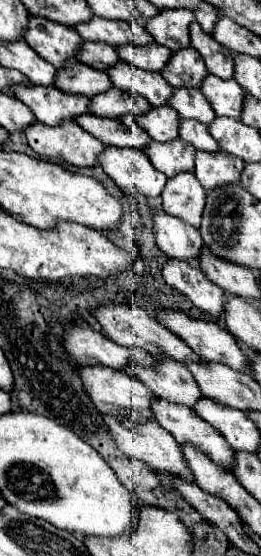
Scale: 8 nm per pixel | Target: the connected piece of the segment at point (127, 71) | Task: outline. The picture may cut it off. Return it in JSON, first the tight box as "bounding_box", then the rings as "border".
{"bounding_box":[107,63,173,107],"border":[[[117,63],[117,67],[111,67],[107,75],[117,89],[143,95],[151,107],[165,107],[173,97],[173,87],[165,83],[161,73],[141,71],[131,63]]]}

